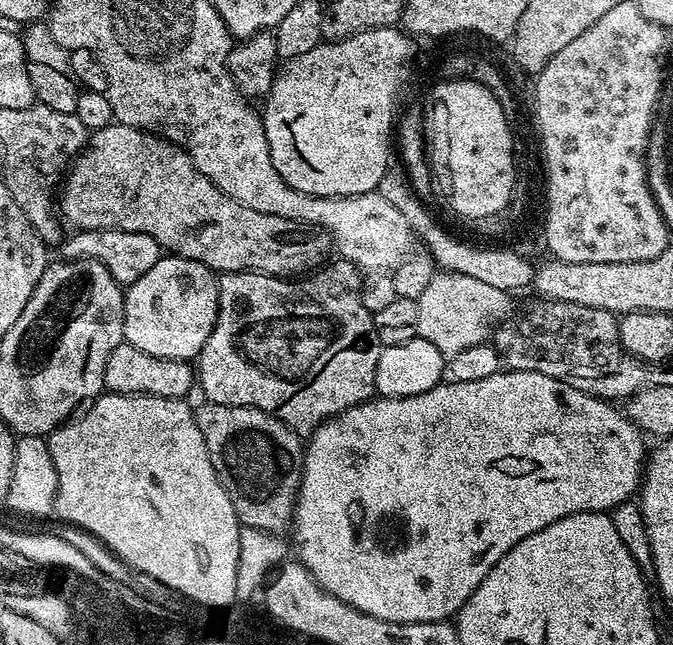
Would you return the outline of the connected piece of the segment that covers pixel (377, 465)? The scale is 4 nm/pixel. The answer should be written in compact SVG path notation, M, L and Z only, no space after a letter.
M501 370L490 374L490 378L482 378L478 382L458 382L457 384L445 384L443 382L434 385L426 394L418 394L410 398L386 398L385 396L373 398L364 404L359 404L353 408L347 408L341 416L333 416L331 420L318 427L307 437L304 450L304 467L300 469L300 490L296 494L296 506L294 509L294 519L290 524L292 540L296 543L295 559L304 565L304 569L316 579L319 588L327 590L331 596L346 602L350 607L356 608L362 614L378 618L382 622L394 622L395 624L417 624L418 622L434 622L435 620L447 621L455 617L460 607L468 601L470 594L478 590L482 578L496 565L504 555L522 538L530 538L530 534L538 534L550 522L558 522L558 518L566 518L570 514L579 512L606 512L611 513L613 508L622 502L633 499L637 495L644 475L644 465L646 463L646 448L644 452L645 433L641 432L623 411L620 412L615 403L600 400L596 396L586 394L582 390L574 390L574 386L566 386L566 382L558 382L558 378L546 378L546 374L537 372L514 372L511 370Z

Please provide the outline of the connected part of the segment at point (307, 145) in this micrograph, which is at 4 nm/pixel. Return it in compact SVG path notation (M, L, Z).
M399 27L391 28L365 28L362 32L356 32L352 36L345 36L342 40L330 40L321 42L314 46L314 50L309 50L307 54L302 54L298 58L287 61L277 71L272 79L272 85L268 95L263 97L262 119L264 122L264 133L266 142L270 146L270 158L274 162L274 170L282 174L282 178L294 190L302 194L314 194L315 196L353 196L354 194L366 194L375 192L380 187L382 178L388 173L390 161L388 161L388 151L394 148L394 121L397 119L396 99L400 96L400 91L404 88L404 83L408 80L408 75L412 72L412 63L416 60L416 44L409 33Z

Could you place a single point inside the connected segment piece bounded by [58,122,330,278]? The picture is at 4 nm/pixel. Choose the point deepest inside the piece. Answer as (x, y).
(125, 178)

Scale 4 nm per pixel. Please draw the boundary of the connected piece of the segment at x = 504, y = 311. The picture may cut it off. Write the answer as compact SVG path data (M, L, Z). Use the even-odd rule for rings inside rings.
M435 271L417 300L417 335L434 344L446 358L459 354L489 339L488 324L496 326L509 317L508 300L509 293L481 282L479 278L470 278L457 272Z

